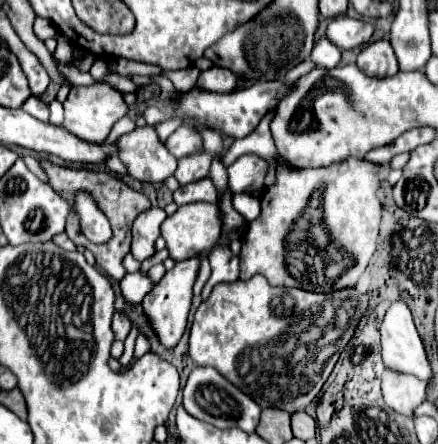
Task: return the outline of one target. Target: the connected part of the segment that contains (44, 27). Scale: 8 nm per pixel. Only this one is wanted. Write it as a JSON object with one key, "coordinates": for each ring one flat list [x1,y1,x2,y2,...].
{"coordinates":[[38,17,38,19,35,19,33,30,40,41,46,41,50,37,58,37,58,27,50,19]]}

